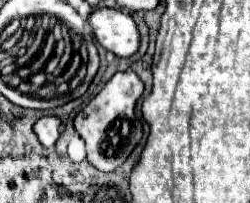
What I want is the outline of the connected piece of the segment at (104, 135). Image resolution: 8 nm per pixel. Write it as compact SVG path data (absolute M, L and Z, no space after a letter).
M134 71L116 73L102 91L74 117L74 127L86 141L88 161L100 171L114 171L120 167L142 137L142 123L134 115L136 101L142 97L144 83Z

